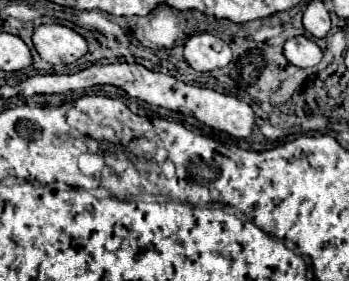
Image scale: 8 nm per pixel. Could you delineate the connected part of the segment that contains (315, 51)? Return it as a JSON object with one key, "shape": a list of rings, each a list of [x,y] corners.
{"shape":[[[298,35],[284,43],[284,57],[296,67],[314,67],[322,59],[322,49],[314,39]]]}

